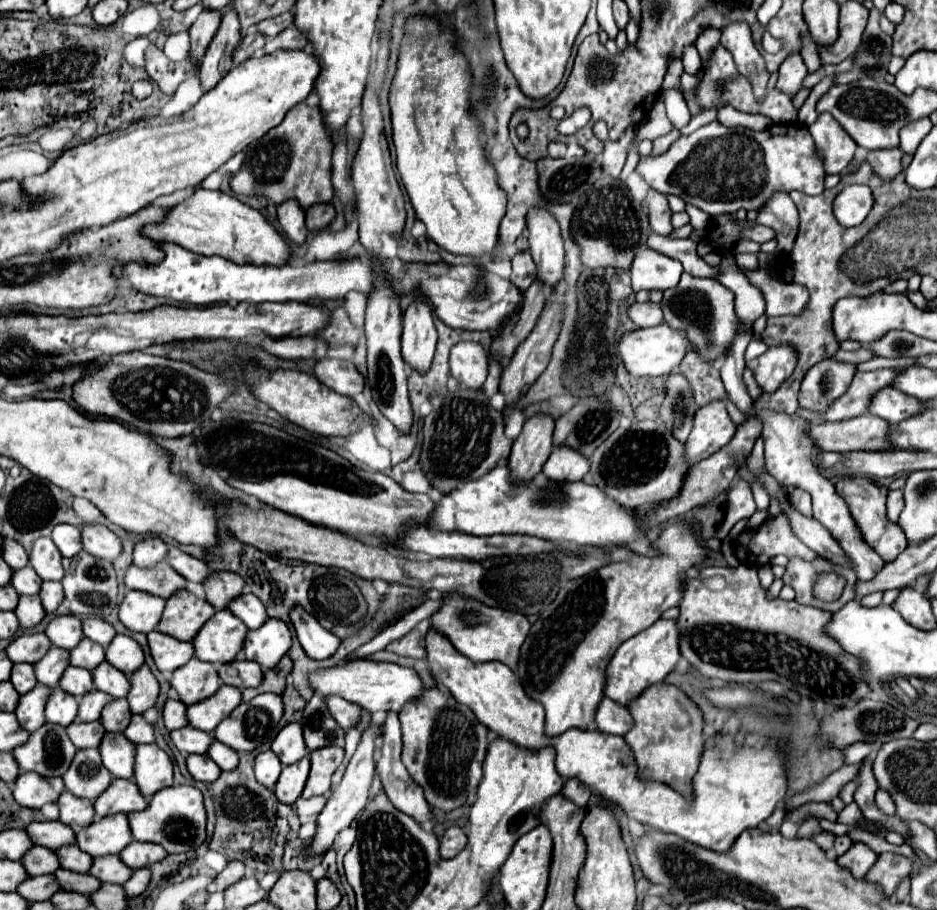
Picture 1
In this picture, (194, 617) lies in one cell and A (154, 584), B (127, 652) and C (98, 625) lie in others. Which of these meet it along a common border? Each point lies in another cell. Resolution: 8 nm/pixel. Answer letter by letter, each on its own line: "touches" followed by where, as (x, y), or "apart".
A: touches (176, 592)
B: apart
C: apart

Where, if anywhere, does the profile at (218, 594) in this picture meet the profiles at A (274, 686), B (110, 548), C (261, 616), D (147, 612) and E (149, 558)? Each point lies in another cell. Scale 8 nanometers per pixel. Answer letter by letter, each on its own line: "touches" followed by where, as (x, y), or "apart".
A: apart
B: apart
C: touches (234, 599)
D: apart
E: apart

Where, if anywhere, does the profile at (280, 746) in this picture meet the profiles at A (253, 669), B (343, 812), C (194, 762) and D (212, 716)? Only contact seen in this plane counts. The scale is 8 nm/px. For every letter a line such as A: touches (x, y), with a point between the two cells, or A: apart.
A: apart
B: apart
C: apart
D: apart

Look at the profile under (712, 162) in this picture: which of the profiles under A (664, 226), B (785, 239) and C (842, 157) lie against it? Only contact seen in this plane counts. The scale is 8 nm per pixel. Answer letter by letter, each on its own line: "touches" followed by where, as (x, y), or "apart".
A: touches (658, 191)
B: touches (770, 196)
C: touches (816, 149)

